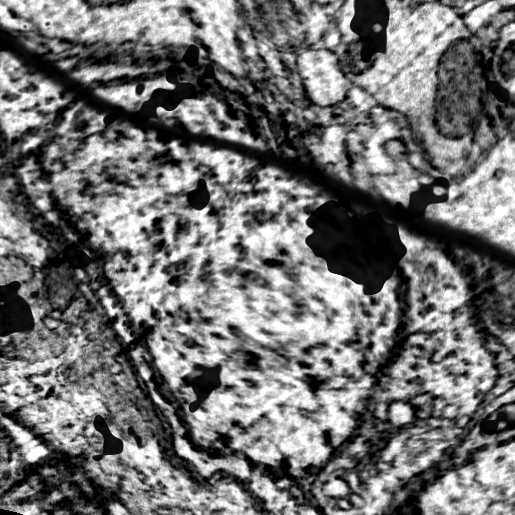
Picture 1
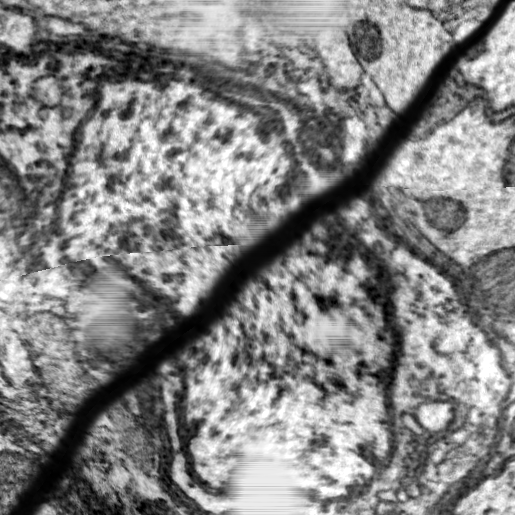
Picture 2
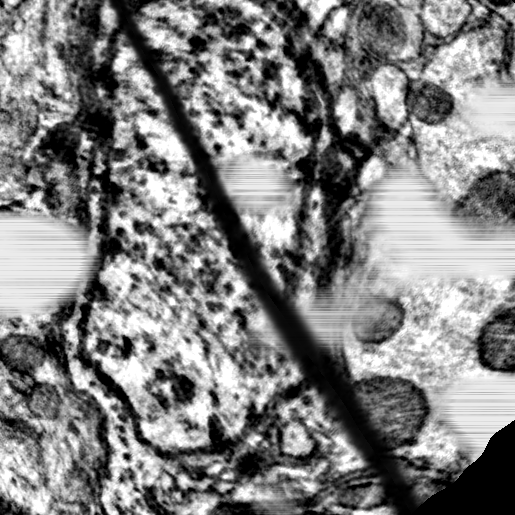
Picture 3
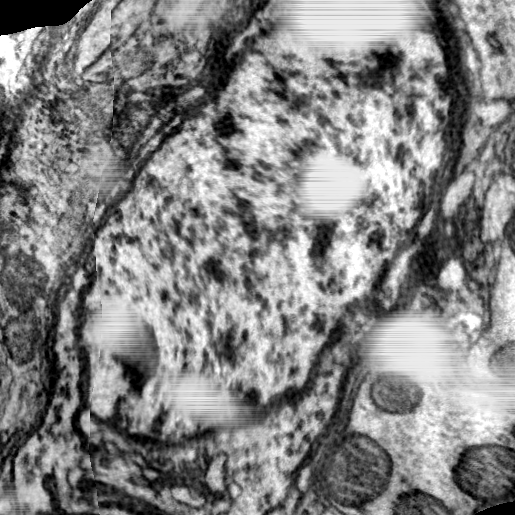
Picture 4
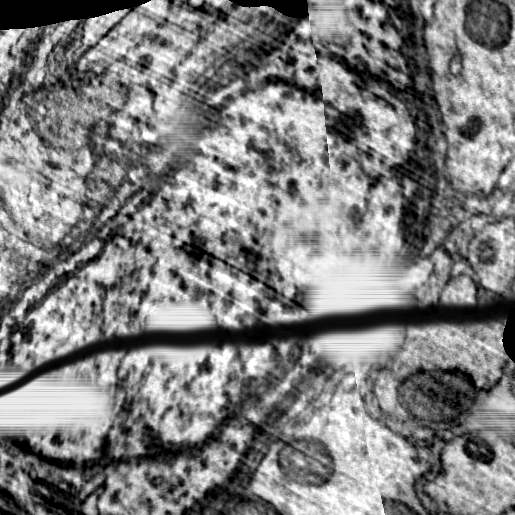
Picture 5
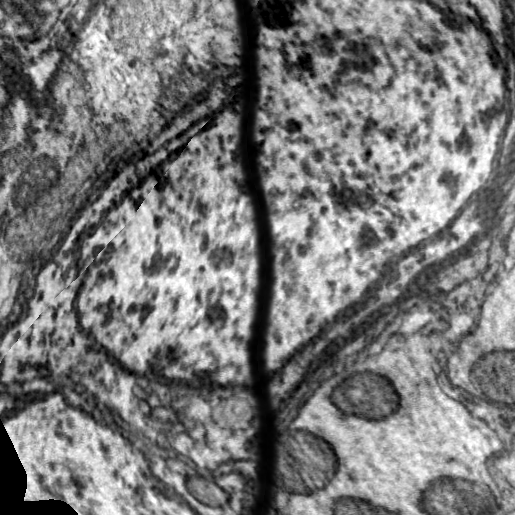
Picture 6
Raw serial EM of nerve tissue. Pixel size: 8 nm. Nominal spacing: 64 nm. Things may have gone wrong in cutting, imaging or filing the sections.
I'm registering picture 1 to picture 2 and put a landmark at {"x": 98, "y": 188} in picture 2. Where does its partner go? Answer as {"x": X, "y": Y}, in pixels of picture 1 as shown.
{"x": 88, "y": 134}

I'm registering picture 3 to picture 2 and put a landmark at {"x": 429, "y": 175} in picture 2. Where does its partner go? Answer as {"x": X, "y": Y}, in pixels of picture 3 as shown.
{"x": 423, "y": 300}

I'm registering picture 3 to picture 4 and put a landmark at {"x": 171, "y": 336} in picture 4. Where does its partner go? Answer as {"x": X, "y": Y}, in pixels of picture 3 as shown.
{"x": 193, "y": 361}

